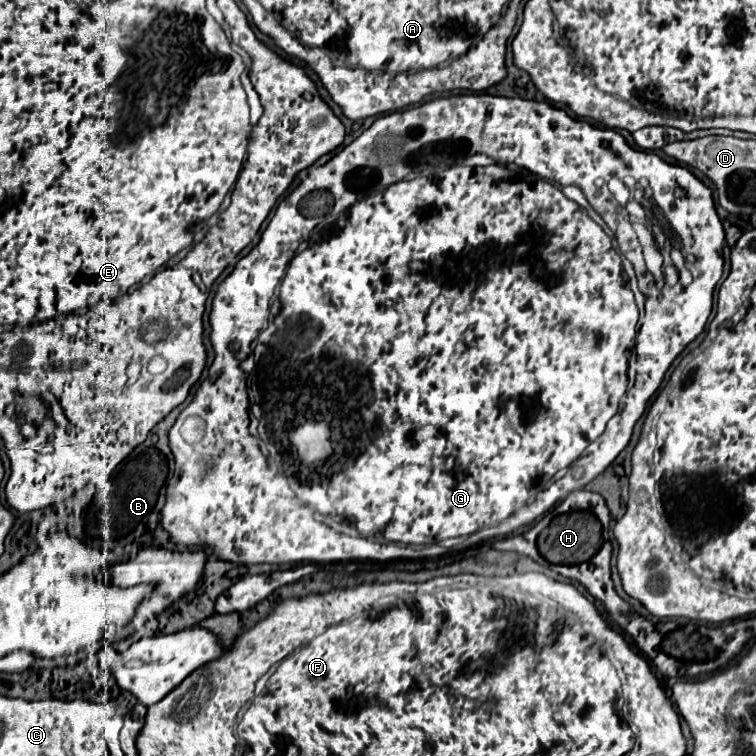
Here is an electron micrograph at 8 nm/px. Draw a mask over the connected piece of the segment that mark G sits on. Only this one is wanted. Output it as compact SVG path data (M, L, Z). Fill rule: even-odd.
M457 94L457 96L451 96L451 98L433 98L433 100L429 100L429 102L425 102L425 104L421 104L421 106L417 106L417 108L409 108L409 110L403 110L403 112L393 112L393 114L385 114L385 116L381 116L381 118L377 118L377 120L375 120L375 122L373 122L373 124L371 124L371 128L367 128L367 130L365 130L365 132L363 132L363 134L361 134L361 136L359 136L359 138L357 138L357 140L353 140L353 142L351 142L351 144L349 144L349 146L345 146L345 148L343 148L343 150L341 150L341 152L339 152L339 154L335 154L335 156L333 156L333 158L331 158L331 160L329 160L329 162L325 162L325 164L323 164L323 166L317 166L317 168L311 168L311 170L309 170L309 172L307 172L307 176L305 176L305 178L303 178L303 180L301 180L301 184L299 184L299 186L297 186L297 188L295 188L295 190L293 190L293 192L291 192L291 194L289 194L289 196L287 196L287 198L285 198L285 200L283 200L283 202L281 202L281 204L279 204L279 206L277 206L277 212L275 212L275 214L273 214L273 218L271 218L271 222L269 222L269 226L267 226L267 228L265 228L265 232L263 232L263 234L261 234L261 240L259 240L259 244L257 244L257 246L255 246L255 248L253 248L253 250L251 250L251 252L249 252L249 254L247 254L247 256L243 256L243 258L241 258L241 260L239 260L239 262L237 262L237 266L235 266L235 268L233 268L233 272L231 272L231 274L229 274L229 276L227 276L227 278L225 278L225 280L223 280L223 282L221 282L221 284L219 284L219 288L217 288L217 294L215 294L215 298L213 298L213 310L211 310L211 320L209 320L209 324L211 324L211 344L213 344L213 350L215 350L215 360L213 360L213 364L211 364L211 368L209 368L209 376L207 376L207 378L205 378L205 380L203 380L203 382L201 382L201 384L199 384L199 388L197 388L197 392L195 392L195 396L193 396L193 400L191 400L191 404L189 404L189 406L187 406L187 408L183 408L183 412L181 412L181 414L179 414L179 416L177 416L177 420L175 420L175 424L173 424L173 428L171 428L171 430L169 430L169 446L171 446L171 450L173 450L173 454L175 454L175 474L173 474L173 478L171 478L171 480L169 480L169 486L167 486L167 502L165 502L165 506L163 506L163 510L161 510L161 514L163 514L163 520L161 520L161 522L163 522L163 528L165 528L165 530L167 530L167 532L169 532L169 534L171 534L171 540L173 540L173 542L175 542L175 544L181 544L181 546L211 546L211 548L213 548L213 550L215 550L215 554L217 554L217 556L219 556L219 558L221 558L221 560L229 560L229 562L241 562L241 564L261 564L261 562L267 562L267 564L285 564L285 562L301 562L301 560L307 560L307 562L339 562L339 561L351 561L351 560L376 560L376 561L379 561L379 562L390 562L390 561L395 561L395 560L399 560L399 559L400 559L400 560L406 560L406 558L408 558L408 559L410 559L410 560L422 560L422 559L424 559L424 557L425 557L425 558L427 558L427 559L430 559L430 558L437 558L437 557L442 557L442 556L448 556L448 555L451 555L451 554L456 554L456 553L459 553L459 552L462 552L462 551L465 551L465 550L467 550L467 549L469 549L469 548L472 548L472 547L475 547L475 546L478 546L478 545L479 545L479 544L481 544L481 543L483 543L483 542L485 542L485 541L488 541L488 540L491 540L491 539L494 539L494 538L497 538L497 537L503 537L503 536L505 536L505 535L509 535L509 534L511 534L511 533L512 533L512 532L515 532L515 530L519 530L519 528L523 528L523 526L527 526L527 524L531 524L531 523L533 523L533 522L535 522L535 521L536 521L536 520L537 520L537 519L539 519L539 518L540 518L540 517L541 517L541 516L542 516L542 515L543 515L543 514L545 514L545 513L546 513L546 512L548 512L548 511L550 511L550 510L551 510L551 509L552 509L552 508L553 508L553 507L555 507L555 505L556 505L556 504L557 504L557 503L559 503L559 502L561 502L561 501L562 501L562 500L564 500L564 499L565 499L565 498L566 498L566 497L567 497L567 496L568 496L568 495L569 495L569 492L571 492L571 490L577 490L577 488L583 488L583 486L587 486L587 484L589 484L589 482L591 482L591 480L593 480L593 478L595 478L595 476L599 476L599 474L601 474L601 472L603 472L603 470L605 470L605 468L607 468L607 466L609 466L609 464L611 464L611 462L613 462L613 460L615 460L615 458L617 458L617 456L619 456L619 452L621 452L621 450L623 450L623 448L625 448L625 446L627 446L627 444L629 444L629 440L631 440L631 432L633 432L633 426L635 426L635 422L637 422L637 420L639 420L639 418L641 418L641 416L643 416L643 412L645 412L645 408L647 408L647 404L649 404L649 398L651 398L651 396L653 396L653 394L655 394L655 390L657 390L657 388L659 388L659 386L661 386L661 382L663 382L663 378L665 378L665 372L667 372L667 368L669 368L669 366L671 366L671 362L673 362L673 360L675 360L675 358L677 358L677 356L679 356L679 354L681 354L681 352L683 352L683 348L685 348L685 346L687 346L687 344L689 344L689 342L691 342L691 340L695 340L695 338L697 338L697 336L699 336L699 334L701 334L701 332L703 332L703 328L705 328L705 324L707 324L707 318L709 318L709 314L711 314L711 306L713 306L713 290L715 290L715 286L717 286L717 282L719 282L719 278L721 278L721 274L723 274L723 264L724 264L724 260L723 260L723 247L724 247L724 246L725 246L725 232L724 232L724 229L723 229L723 224L721 224L721 220L719 220L719 216L717 216L717 212L715 212L715 204L713 204L713 198L711 198L711 190L709 190L709 188L707 188L707 186L705 186L705 184L703 184L703 182L701 182L701 180L699 180L699 178L697 178L697 176L695 176L695 174L691 174L691 172L689 172L689 170L687 170L687 168L683 168L683 166L679 166L679 164L669 164L669 162L665 162L665 160L661 160L661 158L659 158L659 156L657 156L657 154L653 154L653 152L643 152L643 150L633 150L633 148L631 148L631 146L629 146L629 144L627 144L627 142L625 142L625 138L623 138L623 136L621 136L621 134L619 134L619 132L615 132L615 130L609 130L609 128L605 128L605 130L601 130L601 128L595 128L595 126L591 126L591 124L589 124L589 122L583 122L583 120L575 120L575 118L571 118L571 116L569 116L569 114L565 114L565 110L559 110L559 108L553 108L553 106L551 106L551 104L547 104L547 102L535 102L535 100L525 100L525 98L505 98L505 96L491 96L491 94ZM479 152L483 152L483 154L487 154L487 156L489 156L489 158L493 158L493 160L495 160L495 162L499 162L499 164L493 164L493 166L475 166L475 168L469 168L469 166L465 166L465 164L457 164L457 162L459 162L459 160L463 160L463 158L465 158L465 156L473 156L473 154L479 154ZM509 162L511 162L511 164L516 164L516 165L517 165L517 166L523 166L523 168L527 168L527 170L531 170L531 172L535 172L535 174L539 174L539 176L543 176L543 178L547 178L547 180L543 180L543 178L539 178L539 176L535 176L535 178L525 178L525 176L521 176L521 174L513 174L513 172L511 172L511 170L509 170L509 168L507 168L507 164L509 164ZM427 168L437 168L437 170L441 170L441 172L437 172L437 174L431 174L431 176L427 176ZM628 176L630 176L630 177L633 177L633 178L635 178L635 176L645 176L645 178L647 178L647 180L649 180L649 186L651 186L651 188L653 188L653 198L655 198L655 200L657 200L657 206L659 206L659 208L661 208L661 210L665 210L665 216L667 216L667 220L668 220L668 222L669 222L669 224L670 224L670 227L671 227L671 228L673 228L673 231L675 231L675 232L677 232L677 234L679 234L679 236L681 236L681 240L683 240L683 246L685 246L685 250L687 250L687 252L689 252L689 254L693 254L693 256L695 256L695 260L693 260L693 262L691 262L691 264L687 264L687 268L689 268L689 272L691 272L691 274L693 274L693 282L691 282L691 284L689 284L689 286L685 286L685 288L683 288L683 286L673 286L673 287L671 287L671 288L669 288L669 287L667 287L667 288L666 288L666 289L665 289L665 290L664 290L664 292L663 292L663 295L666 295L666 296L667 296L667 297L666 297L666 298L663 298L663 302L659 302L659 300L657 300L657 288L655 288L655 282L653 282L653 274L651 274L651 272L649 272L649 270L647 270L647 268L645 268L645 261L644 261L644 258L643 258L643 253L642 253L642 248L641 248L641 246L639 246L639 240L637 240L637 234L635 234L635 230L633 230L633 226L631 226L631 222L629 222L629 220L627 220L627 218L625 218L625 216L623 216L623 212L619 212L619 208L617 208L617 206L615 206L615 202L613 202L613 196L611 196L611 192L609 192L609 190L607 190L607 182L609 182L609 180L611 180L611 178L617 178L617 179L619 179L619 180L622 180L622 181L623 181L623 180L624 180L624 178L626 178L626 177L628 177ZM557 184L559 184L559 186L567 186L567 184L575 184L575 186L579 186L579 188L581 188L581 190L583 190L583 194L585 194L585 196L587 196L587 200L589 200L589 204L591 204L591 206L595 206L595 210L597 210L597 212L599 212L599 214L601 214L601 216L603 216L603 220L605 220L605 224L607 224L607 226L609 226L609 228L611 228L611 230L613 230L613 234L615 234L615 238L617 238L617 244L619 244L619 248L621 248L621 252L623 252L623 254L625 254L625 258L627 258L627 260L631 260L631 264L633 264L633 266L635 266L635 272L637 272L637 280L639 280L639 288L641 288L641 292L643 292L643 294L645 294L645 296L647 296L647 300L645 300L645 318L643 318L643 324L641 324L641 328L639 328L639 332L637 332L637 348L635 348L635 362L634 362L634 363L633 363L633 364L635 364L635 365L633 365L633 367L632 367L632 369L633 369L633 370L634 370L634 373L635 373L635 369L636 369L636 376L635 376L635 383L634 383L634 384L633 384L633 388L631 388L631 390L627 390L627 384L628 384L628 378L627 378L627 364L629 364L629 356L631 356L631 348L633 348L633 340L635 340L635 330L637 330L637 320L639 320L639 310L637 310L637 304L635 304L635 298L633 298L633 292L631 292L631 288L629 288L629 282L627 282L627 276L625 276L625 274L623 274L623 266L621 266L621 256L619 256L619 254L617 254L617 252L615 252L615 250L613 250L613 242L611 242L611 238L609 238L609 236L607 236L607 234L605 234L605 232L603 232L603 228L601 228L601 226L599 226L599 224L595 224L595 222L593 222L593 220L591 220L591 218L589 218L589 216L587 216L587 210L585 210L585 208L581 208L581 206L579 206L579 204L575 204L575 202L573 202L573 200L569 200L569 198L565 198L565 194L563 194L563 192L561 192L561 188L559 188L559 186L557 186ZM313 202L327 202L327 214L329 214L329 212L335 212L335 214L339 214L339 212L341 212L341 214L339 214L339 216L337 216L337 220L333 220L333 222L331 222L331 224L319 224L319 228L313 228L313 226L315 226L315 224L313 224L313 220L309 220L309 218L305 218L305 216L303 216L303 214L319 214L319 212L317 212L317 206L313 206ZM303 240L305 240L305 242L307 242L307 248L305 248L305 250L301 250L301 252L299 252L299 254L297 254L297 258L293 258L293 256L295 256L295 250L297 250L297 246L299 246L299 244L301 244L301 242L303 242ZM279 282L281 282L281 286L279 286L279 302L281 302L281 308L279 308L279 314L277 314L277 316L275 316L275 318L273 318L273 326L275 326L275 328L271 328L271 334L263 334L263 336L265 336L265 338L263 338L263 340L261 340L261 342L259 342L259 346L257 346L257 350L255 350L255 368L253 368L253 370L251 370L251 372L249 372L249 374L247 374L247 382L245 382L245 372L243 372L243 370L241 370L241 366L239 366L239 364L241 364L241 362L243 362L243 360L245 360L245 358L247 358L247 356L249 356L249 355L250 355L250 354L251 354L251 353L252 353L252 349L251 349L251 342L253 342L253 340L255 340L255 338L257 338L257 334L259 334L259 330L261 330L261 328L265 328L265 326L267 326L267 322L269 322L269 302L271 302L271 299L272 299L272 298L273 298L273 296L274 296L274 294L275 294L275 292L276 292L276 290L277 290L277 289L276 289L276 288L277 288L277 284L279 284ZM247 410L251 410L251 414L253 414L253 416L261 416L261 418L259 418L259 430L257 430L257 436L253 436L253 434L251 434L251 430L249 430L249 416L247 416L247 414L249 414L249 412L247 412ZM283 416L285 416L285 418L297 418L297 426L299 426L299 428L301 428L301 430L299 430L299 432L301 432L301 436L299 436L299 434L297 434L297 432L295 432L295 430L293 430L293 422L285 422L285 420L283 420ZM194 435L197 435L197 436L199 436L199 442L196 442L196 440L195 440L195 442L194 442L194 437L193 437L193 436L194 436ZM257 440L259 440L259 442L261 442L261 440L263 440L263 442L265 442L265 446L267 446L267 450L269 450L269 456L267 456L267 458L269 458L269 460L273 460L273 466L275 466L275 468L279 468L279 470L283 470L283 472L287 472L287 476L286 476L286 475L284 475L284 474L283 474L283 473L280 473L280 471L278 471L278 472L277 472L277 473L276 473L276 474L275 474L275 473L274 473L274 468L269 468L269 462L267 462L267 458L265 458L265 456L263 456L263 452L261 452L261 448L259 448L259 444L257 444ZM290 484L295 484L295 486L297 486L297 494L299 494L299 498L301 498L301 500L303 500L303 502L301 502L301 500L299 500L299 498L297 498L297 494L295 494L295 492L293 492L293 489L292 489L292 488L291 488L291 486L290 486Z

